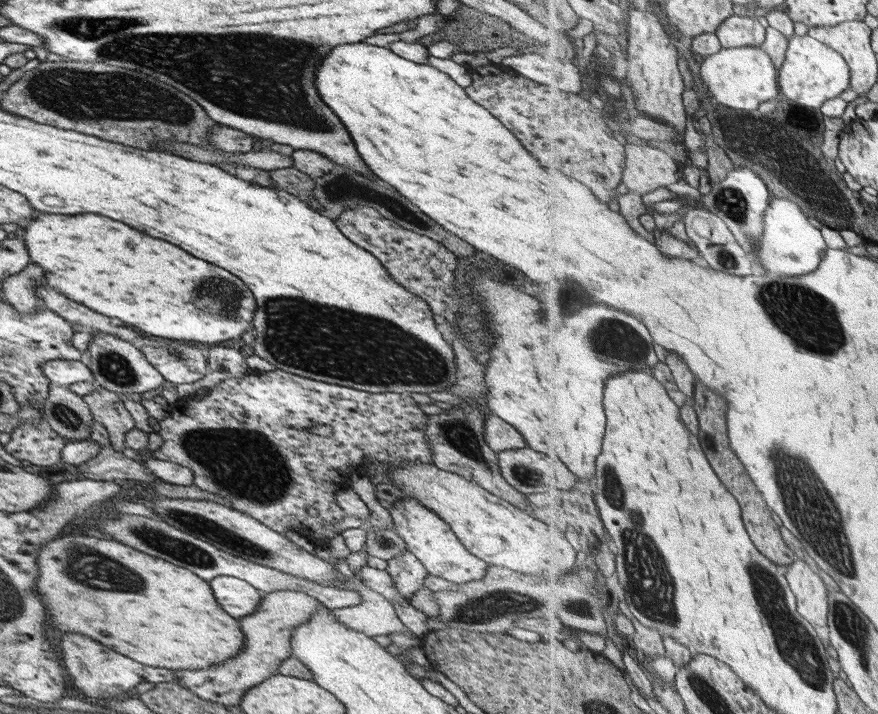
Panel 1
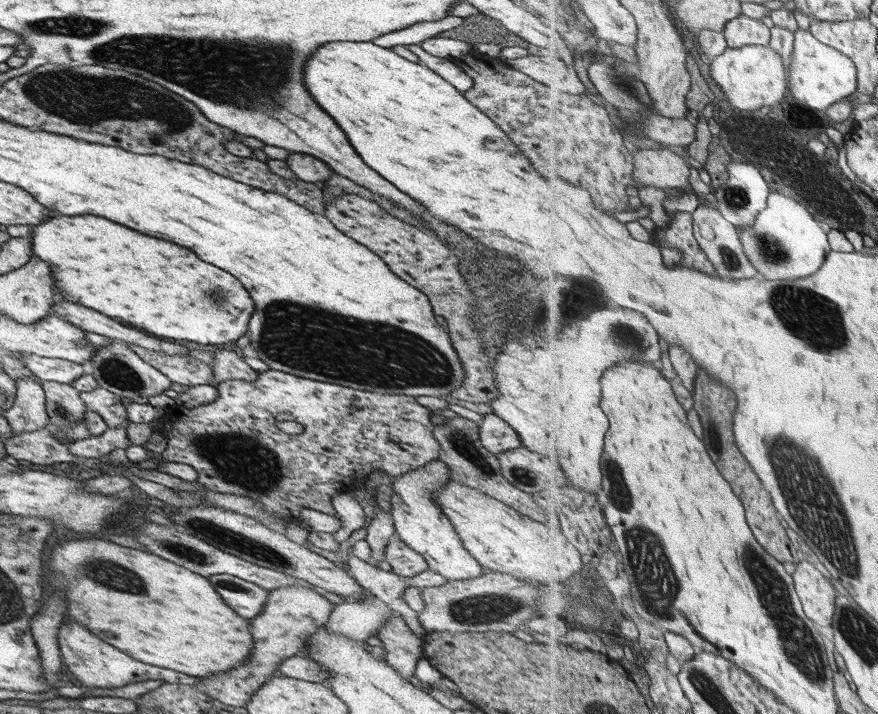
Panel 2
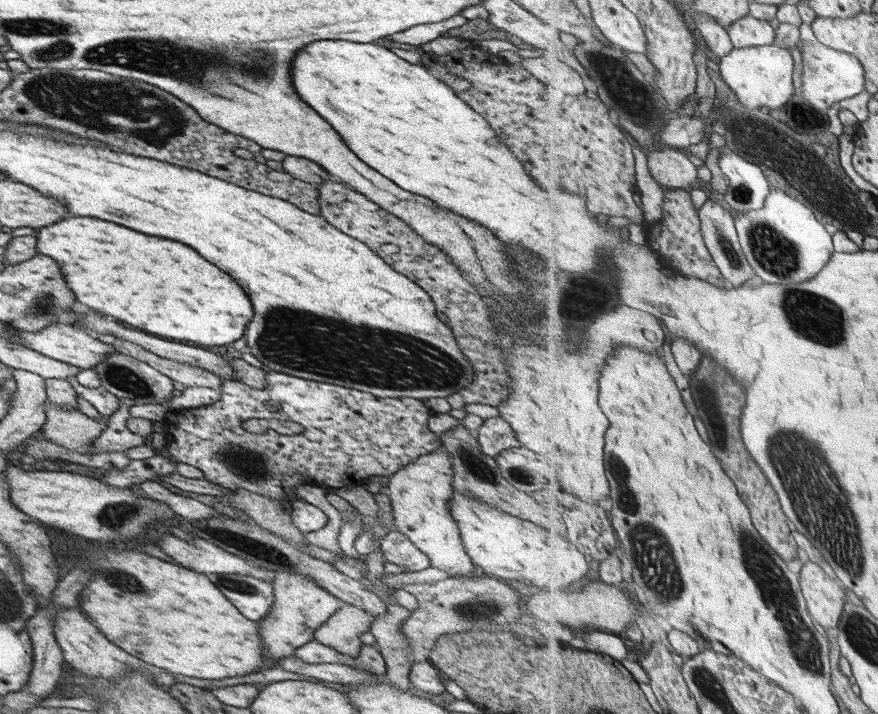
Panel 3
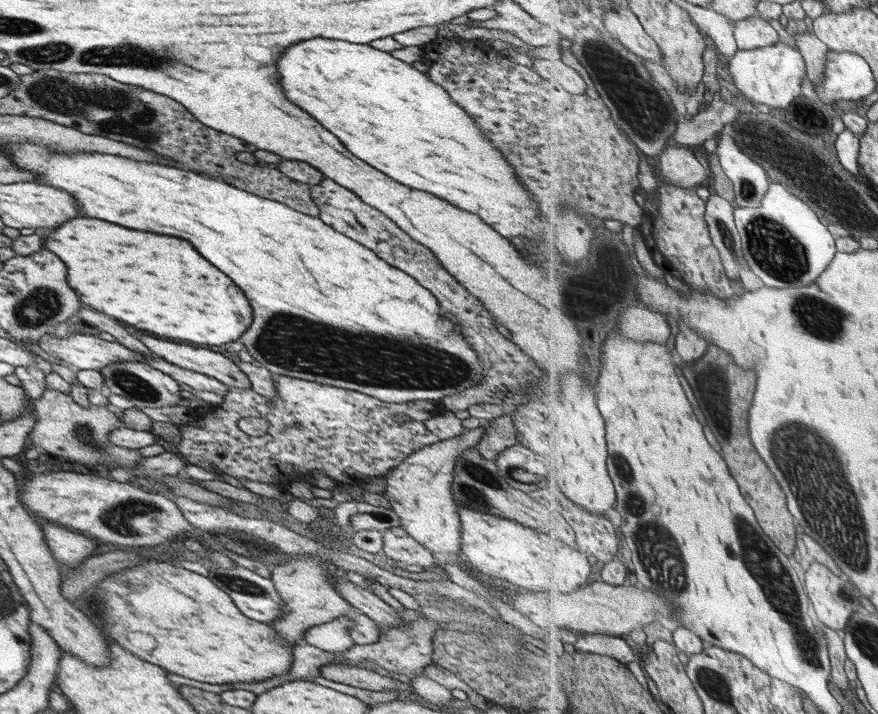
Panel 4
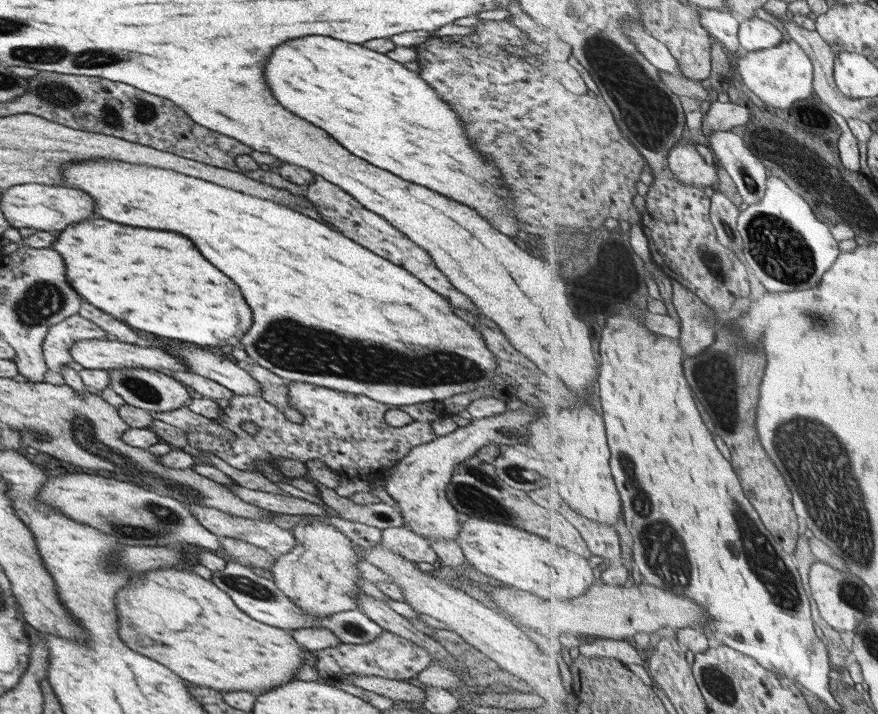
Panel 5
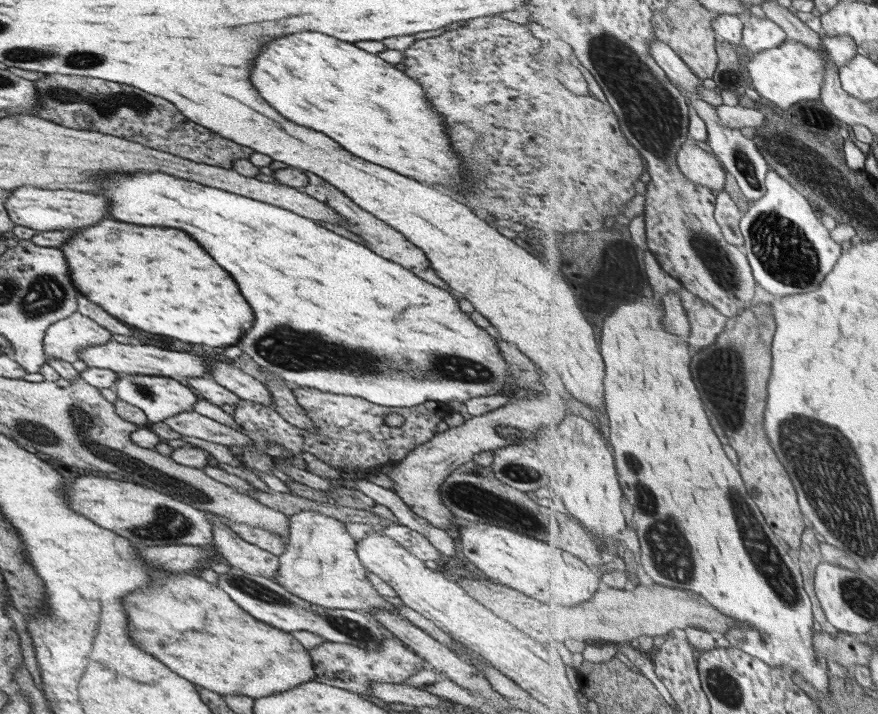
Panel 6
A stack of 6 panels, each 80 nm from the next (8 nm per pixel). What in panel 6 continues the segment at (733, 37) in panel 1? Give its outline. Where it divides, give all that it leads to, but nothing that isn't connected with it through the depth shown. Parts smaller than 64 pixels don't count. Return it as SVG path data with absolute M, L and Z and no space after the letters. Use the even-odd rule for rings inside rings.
M753 15L746 18L743 33L742 42L753 54L781 46L789 39L785 30L773 20Z

